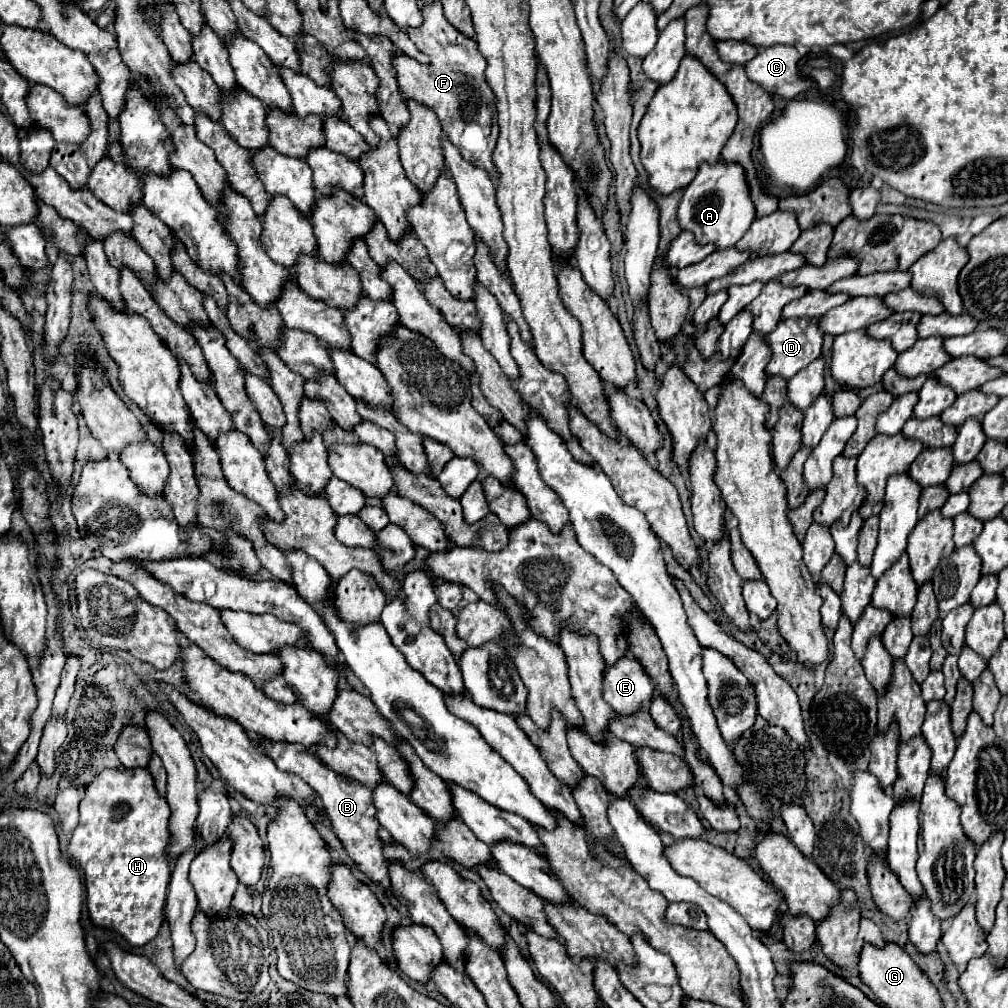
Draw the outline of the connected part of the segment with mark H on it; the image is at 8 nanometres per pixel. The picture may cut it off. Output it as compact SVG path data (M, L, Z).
M109 769L87 787L79 805L79 825L69 841L69 857L85 873L87 909L93 925L115 931L129 945L143 947L159 931L171 869L165 861L169 843L169 805L157 795L147 769Z

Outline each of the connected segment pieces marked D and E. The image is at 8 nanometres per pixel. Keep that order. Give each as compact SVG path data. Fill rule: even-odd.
M785 319L763 339L771 349L771 359L765 369L767 377L779 375L791 379L821 355L823 333L815 319Z
M621 657L603 673L603 699L621 715L631 715L653 695L653 683L633 657Z

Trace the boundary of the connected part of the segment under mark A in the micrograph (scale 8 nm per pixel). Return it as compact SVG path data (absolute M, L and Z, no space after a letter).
M721 159L715 165L703 163L697 177L685 187L677 221L683 231L691 231L699 245L713 243L717 251L731 249L745 235L755 219L755 207L749 199L749 189L745 183L745 171L737 165L727 165Z

